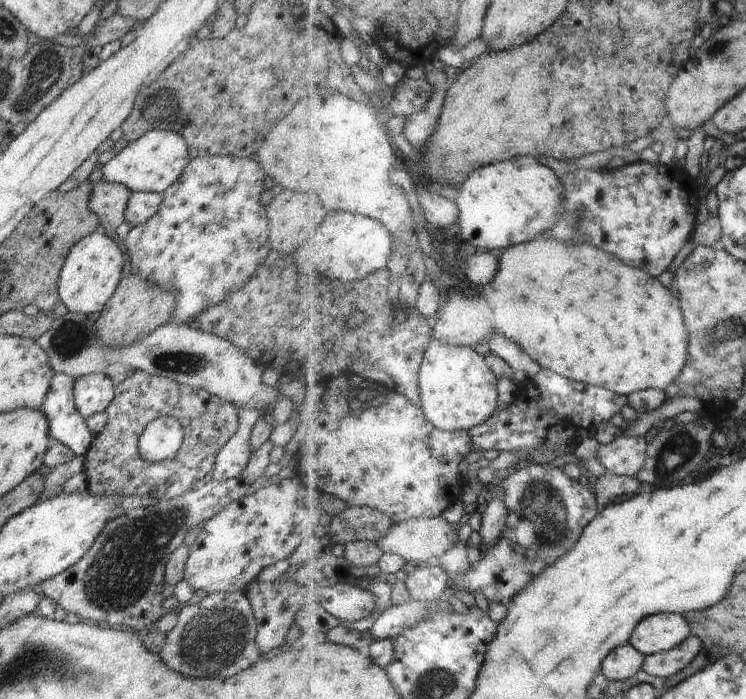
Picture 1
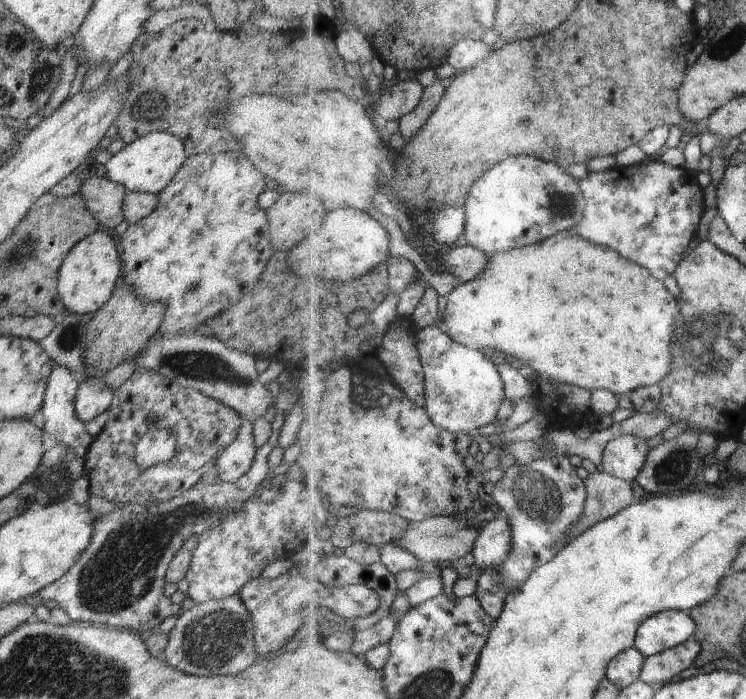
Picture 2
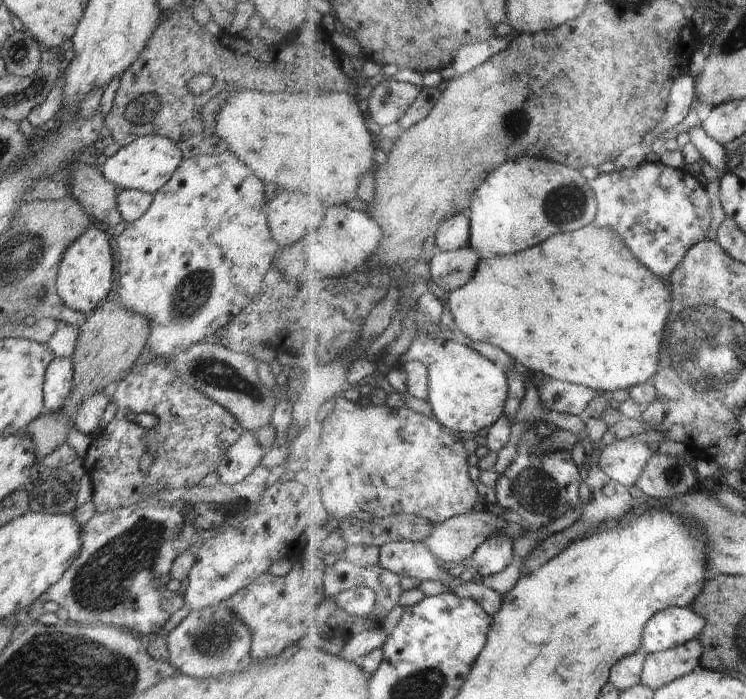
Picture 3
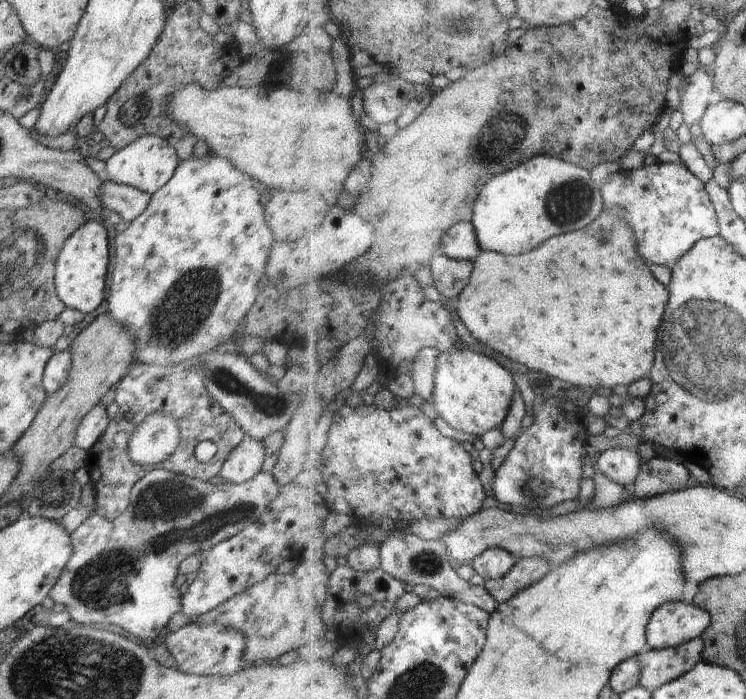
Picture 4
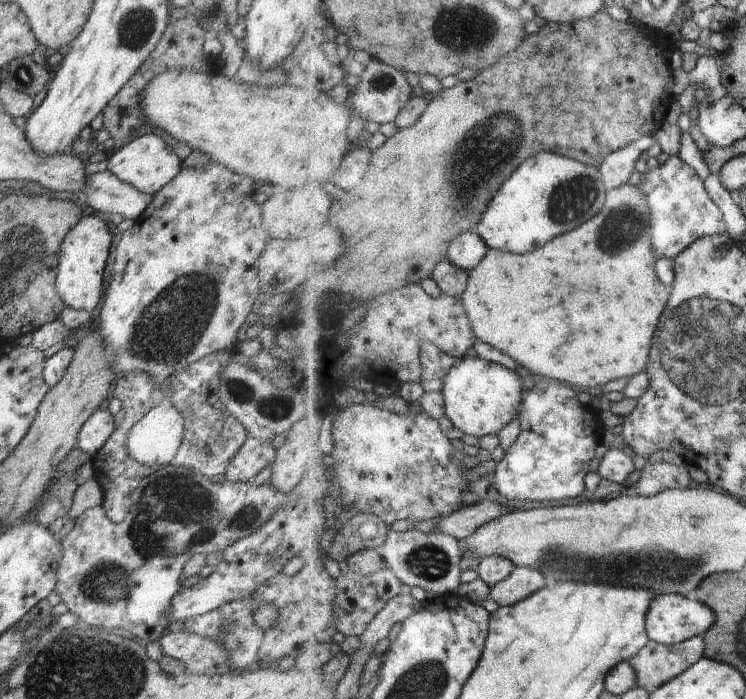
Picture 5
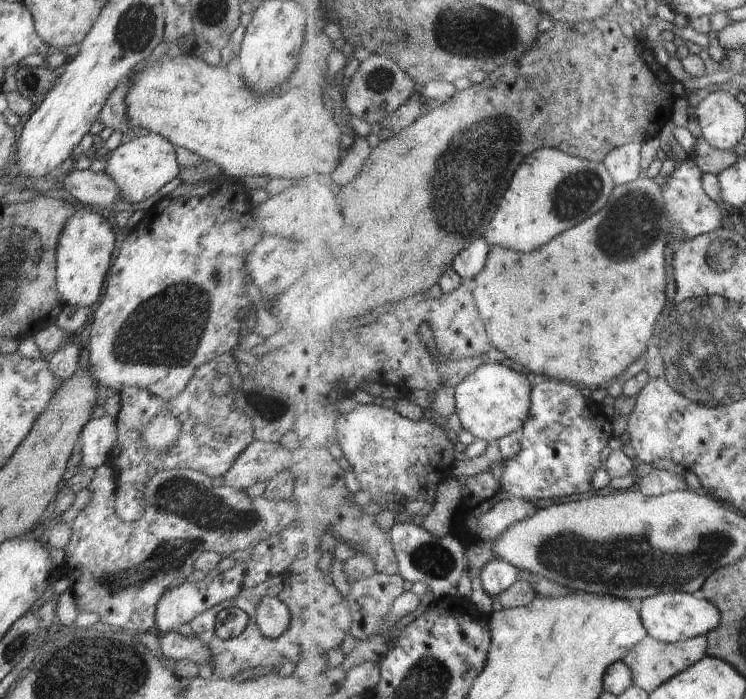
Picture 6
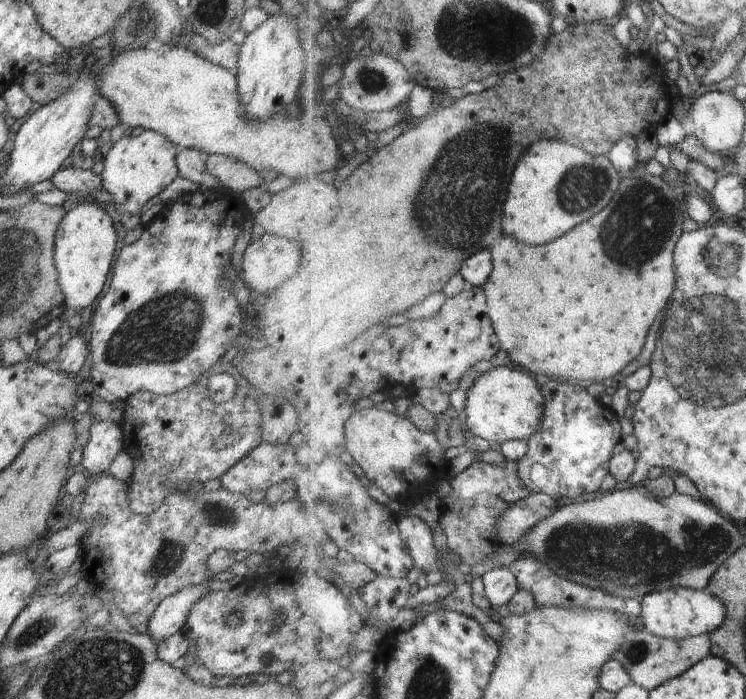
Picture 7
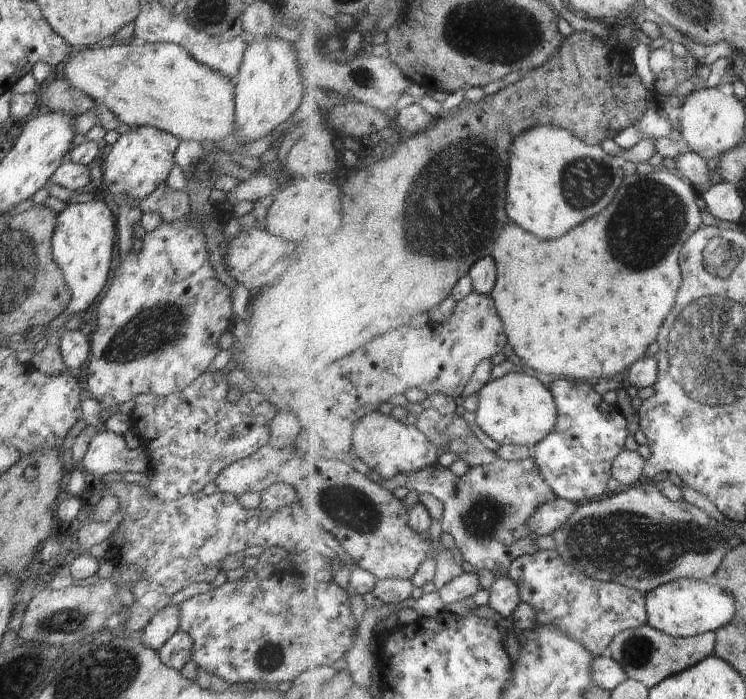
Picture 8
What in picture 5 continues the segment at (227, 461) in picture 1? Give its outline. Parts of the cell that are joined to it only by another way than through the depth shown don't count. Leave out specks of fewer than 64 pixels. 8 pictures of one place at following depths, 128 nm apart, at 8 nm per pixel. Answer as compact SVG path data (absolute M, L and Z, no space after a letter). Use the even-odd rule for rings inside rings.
M249 436L238 454L230 460L225 478L231 483L248 483L266 467L272 466L275 456L276 449L271 441Z

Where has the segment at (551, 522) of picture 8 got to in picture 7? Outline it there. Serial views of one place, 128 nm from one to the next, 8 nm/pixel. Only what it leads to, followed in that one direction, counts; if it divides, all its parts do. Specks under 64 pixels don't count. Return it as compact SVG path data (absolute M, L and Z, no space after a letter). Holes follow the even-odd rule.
M532 493L520 504L512 506L498 522L502 540L517 546L540 522L554 516L559 509L558 500L546 493Z

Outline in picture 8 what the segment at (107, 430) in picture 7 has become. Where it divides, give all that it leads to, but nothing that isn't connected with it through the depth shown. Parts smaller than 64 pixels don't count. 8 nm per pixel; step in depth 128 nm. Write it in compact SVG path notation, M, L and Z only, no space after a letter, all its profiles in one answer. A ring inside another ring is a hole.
M103 429L99 430L90 442L79 467L85 474L93 474L97 479L109 472L147 474L150 469L150 458L142 446L136 450L128 449L123 435Z

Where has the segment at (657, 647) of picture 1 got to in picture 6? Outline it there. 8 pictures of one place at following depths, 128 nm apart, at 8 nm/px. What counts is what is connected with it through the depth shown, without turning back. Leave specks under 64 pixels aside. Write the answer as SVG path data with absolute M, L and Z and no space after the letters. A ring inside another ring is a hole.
M686 592L662 593L641 604L644 624L649 634L668 643L682 642L697 636L708 635L723 624L723 612L712 600L702 594Z

